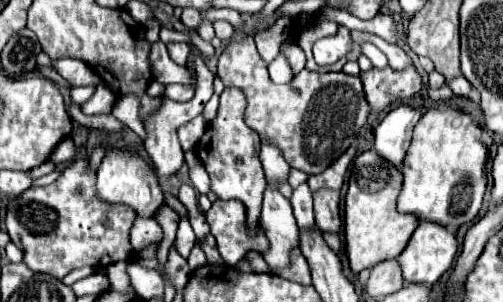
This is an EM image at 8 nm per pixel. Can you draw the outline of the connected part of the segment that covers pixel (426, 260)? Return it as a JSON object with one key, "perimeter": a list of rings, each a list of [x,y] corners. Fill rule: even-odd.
{"perimeter":[[[423,220],[419,222],[417,230],[413,232],[407,248],[399,256],[399,264],[403,268],[403,278],[407,282],[421,282],[421,284],[435,284],[451,266],[457,256],[457,238],[455,234],[441,224]]]}

